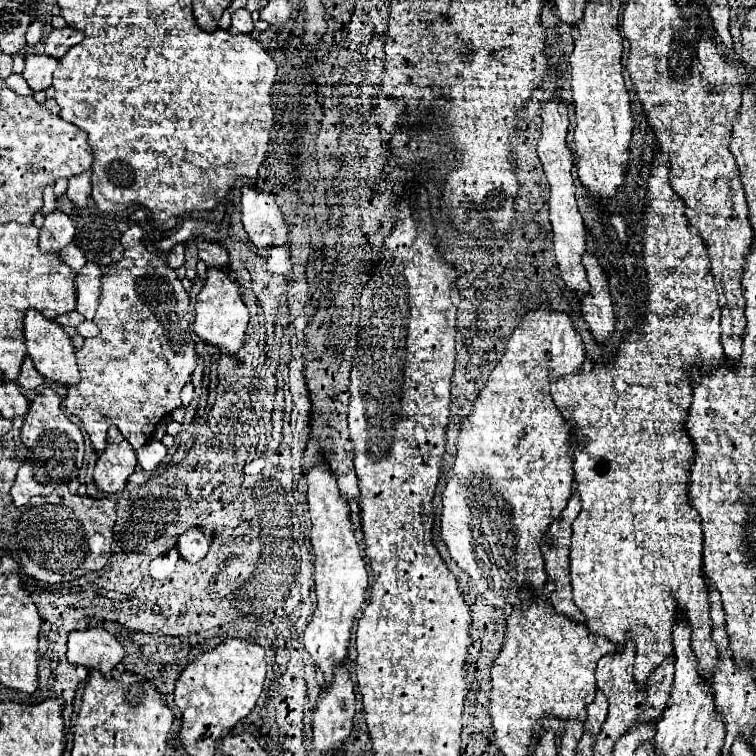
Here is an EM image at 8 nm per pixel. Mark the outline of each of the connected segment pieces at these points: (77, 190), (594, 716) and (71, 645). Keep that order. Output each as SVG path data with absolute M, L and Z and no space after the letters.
M90 172L72 176L72 178L68 180L68 192L66 192L66 194L68 194L70 202L72 202L76 208L84 208L88 196L90 196Z
M598 690L596 698L592 704L588 704L586 708L586 722L584 722L584 732L588 732L592 738L598 736L602 722L606 720L606 712L608 712L608 700L606 696Z
M86 628L70 632L68 636L68 662L86 668L98 668L106 678L124 656L122 644L104 628Z

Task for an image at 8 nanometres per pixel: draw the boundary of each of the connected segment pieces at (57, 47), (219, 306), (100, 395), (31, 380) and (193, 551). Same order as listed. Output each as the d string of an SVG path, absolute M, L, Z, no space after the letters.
M64 26L64 28L52 28L50 36L46 38L46 54L48 56L54 56L54 58L60 58L68 52L68 48L80 44L84 38L84 32L76 30L76 28L70 28L70 26Z
M208 268L208 278L202 288L202 292L196 298L196 320L194 320L194 332L202 342L216 346L218 350L234 356L244 346L246 328L250 322L250 314L246 304L242 302L238 284L228 278L228 274L220 268Z
M186 217L172 238L152 244L160 254L146 248L144 228L138 224L122 234L124 256L102 276L102 294L94 316L100 334L86 338L84 346L76 350L80 382L68 386L64 400L66 410L80 418L94 450L104 450L110 426L118 426L130 446L138 450L150 440L156 424L180 406L180 390L196 368L196 350L188 292L168 266L166 254L191 236L204 234L207 223Z
M26 356L24 358L24 364L22 364L22 370L20 370L20 376L18 376L18 386L26 388L26 390L34 390L34 388L40 388L44 384L44 378L38 374L38 370L34 368L32 364L32 358Z
M190 528L178 538L178 552L188 562L202 560L208 554L208 546L210 546L208 538L198 528Z

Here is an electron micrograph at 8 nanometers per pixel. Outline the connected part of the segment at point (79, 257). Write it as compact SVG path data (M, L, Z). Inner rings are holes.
M68 244L66 248L62 248L60 254L64 256L64 262L66 262L74 272L80 272L80 270L86 266L84 254L82 254L74 244Z

